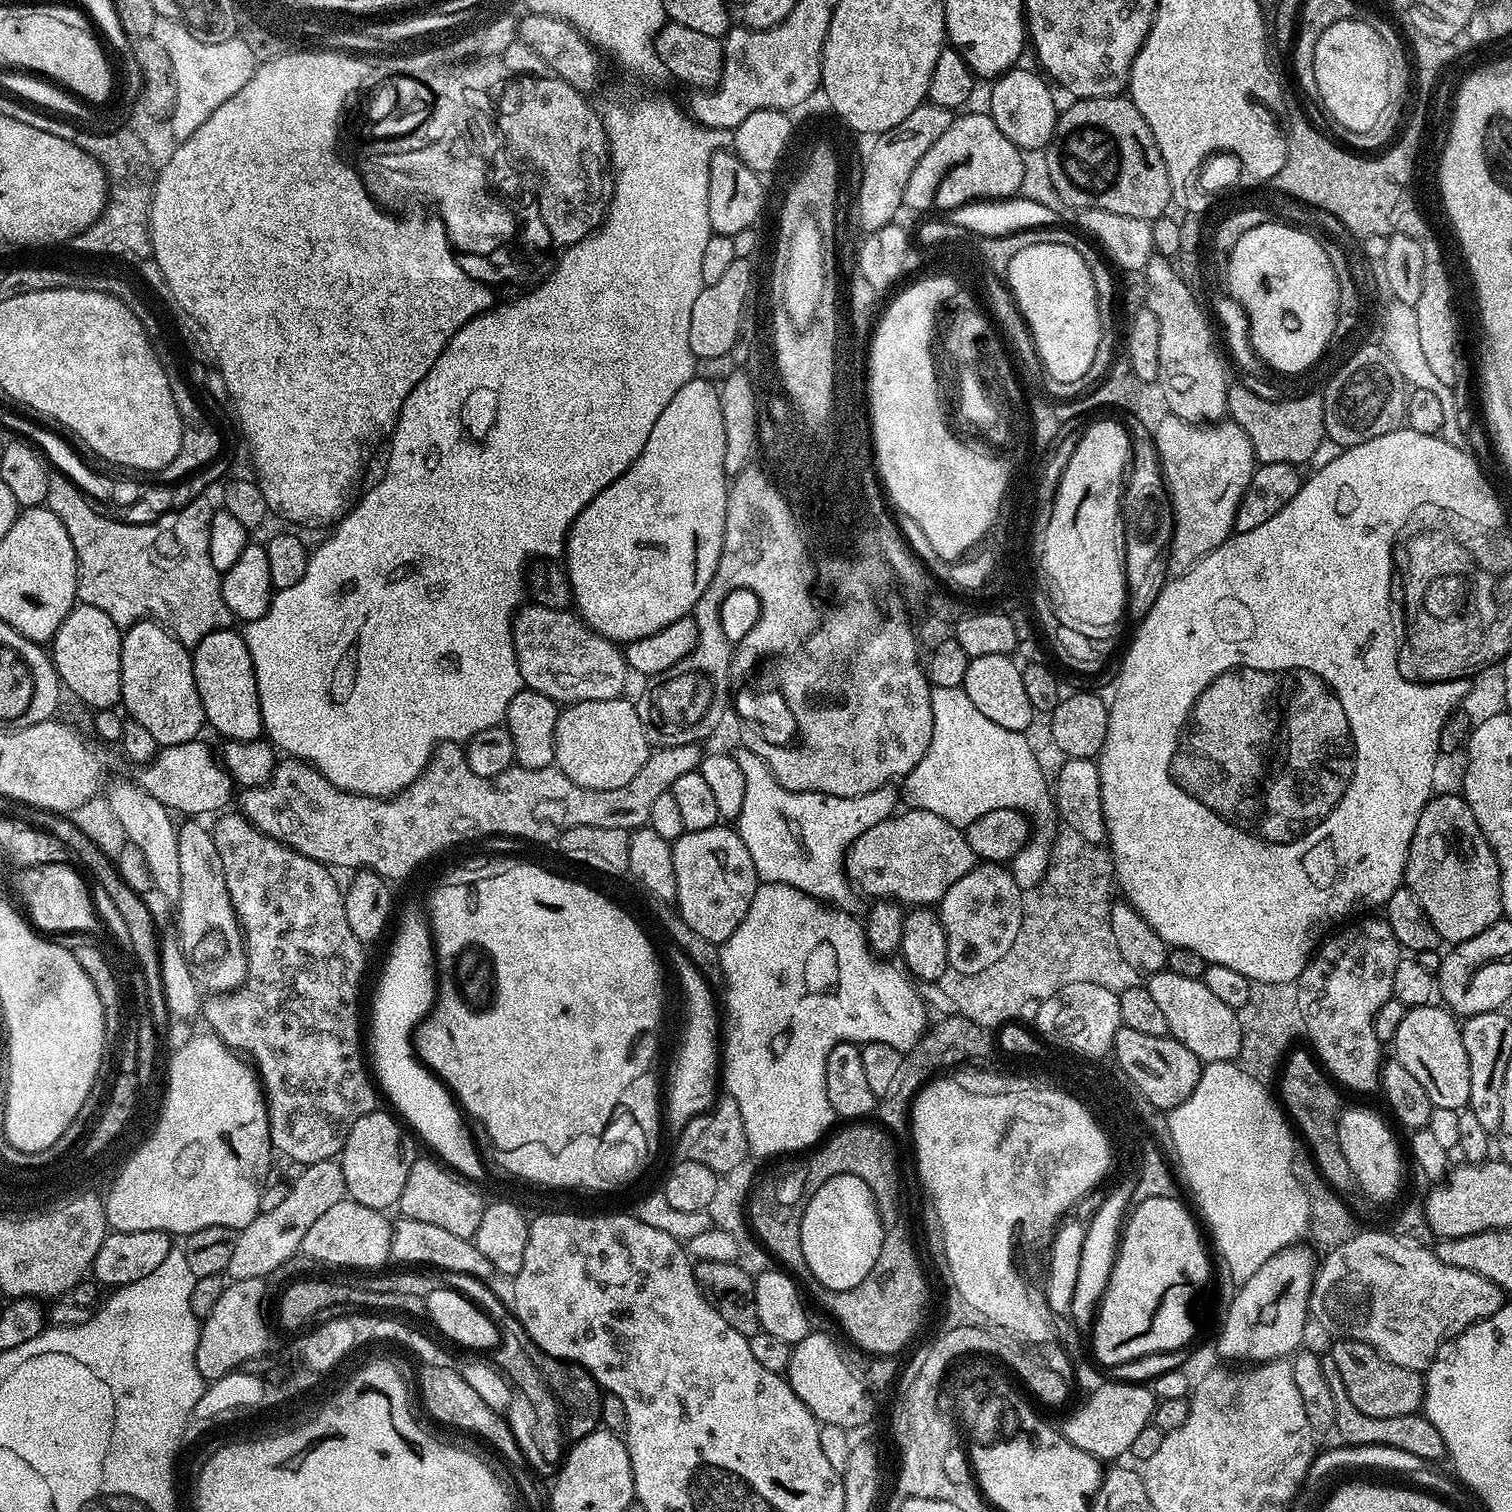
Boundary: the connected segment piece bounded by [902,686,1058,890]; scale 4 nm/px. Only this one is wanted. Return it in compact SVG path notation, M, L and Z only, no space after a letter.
M942 686L941 688L932 689L932 713L934 714L934 730L930 738L930 746L926 750L926 754L922 758L922 762L918 762L918 766L914 766L914 770L910 770L908 776L903 777L902 796L906 801L909 809L921 808L930 814L936 814L940 818L945 818L952 825L959 827L967 826L975 818L981 817L982 814L990 814L990 810L1018 810L1029 817L1034 825L1034 835L1029 839L1028 845L1024 847L1017 856L1010 862L1010 871L1020 888L1023 890L1035 889L1037 884L1044 880L1044 876L1048 872L1048 863L1052 857L1052 837L1056 834L1058 827L1058 815L1054 805L1054 796L1050 791L1050 781L1042 774L1042 769L1038 766L1037 759L1034 758L1033 751L1030 750L1029 743L1026 742L1023 732L1015 732L1014 730L1006 730L1006 726L998 726L998 722L990 722L990 718L986 718L986 714L978 711L978 706L974 706L974 702L970 702L970 698L964 693L963 687L951 688L950 686Z

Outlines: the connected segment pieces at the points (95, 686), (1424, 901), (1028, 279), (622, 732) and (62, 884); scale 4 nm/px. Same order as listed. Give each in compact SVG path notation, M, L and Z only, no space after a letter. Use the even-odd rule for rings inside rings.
M77 603L76 607L66 614L62 626L58 626L55 636L50 641L50 655L56 673L60 675L61 685L68 688L84 704L89 704L89 709L116 708L121 703L120 687L122 686L122 658L120 657L120 638L122 629L102 610L92 604Z
M1433 795L1422 810L1418 826L1414 826L1403 883L1412 891L1414 898L1418 898L1426 918L1430 918L1434 930L1438 930L1441 941L1449 945L1461 944L1474 938L1474 934L1482 934L1482 930L1494 926L1504 916L1500 864L1496 860L1496 851L1484 837L1483 830L1474 818L1474 810L1470 810L1463 795Z
M1038 244L1019 251L1008 263L1006 284L1023 316L1035 344L1036 353L1047 378L1063 382L1077 382L1090 370L1100 350L1100 315L1090 266L1082 262L1082 254L1065 244Z
M628 698L587 700L561 707L554 738L555 767L570 782L590 790L618 790L618 786L626 786L646 766L650 751L642 718L638 718L636 705Z
M62 862L21 867L19 871L20 873L13 878L12 884L16 887L21 902L28 907L29 913L27 912L27 915L37 929L48 934L56 934L52 932L93 934L92 932L99 930L98 923L88 922L90 921L90 914L84 910L84 893L90 888L84 882L85 877L79 871L76 873L70 865L62 864Z

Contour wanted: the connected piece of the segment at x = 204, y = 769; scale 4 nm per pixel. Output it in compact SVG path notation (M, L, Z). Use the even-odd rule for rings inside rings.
M197 738L190 742L161 747L157 751L156 757L139 769L138 783L140 787L146 789L154 798L158 798L158 802L162 802L164 808L173 813L181 812L181 817L184 818L205 818L204 816L210 815L211 812L219 813L224 810L219 810L219 808L227 806L228 799L231 798L232 791L234 791L232 778L218 759L217 753L215 756L202 741L203 739Z

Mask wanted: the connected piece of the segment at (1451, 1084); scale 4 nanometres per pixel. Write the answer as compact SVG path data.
M1436 1002L1423 1004L1405 1011L1398 1034L1390 1042L1391 1047L1396 1047L1394 1059L1418 1078L1422 1090L1430 1094L1433 1108L1460 1110L1470 1098L1470 1062L1466 1058L1461 1027L1461 1021L1447 1007Z

